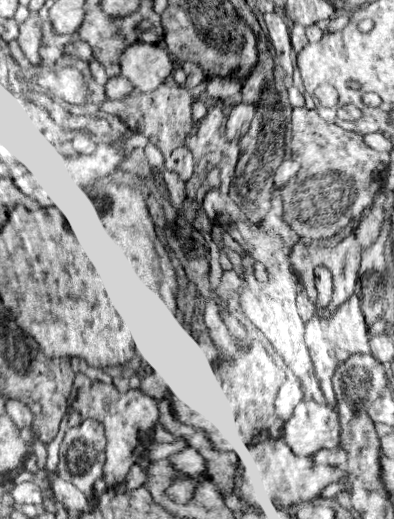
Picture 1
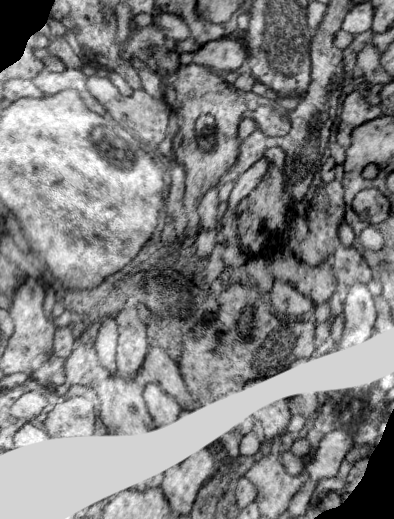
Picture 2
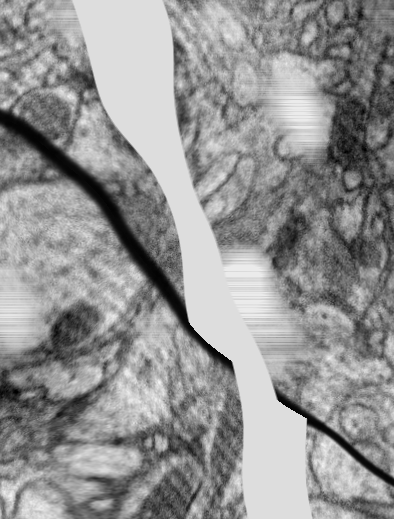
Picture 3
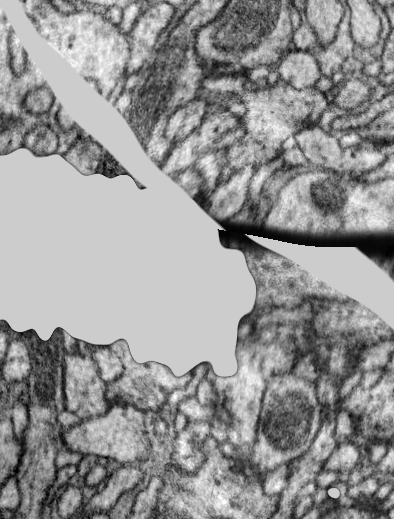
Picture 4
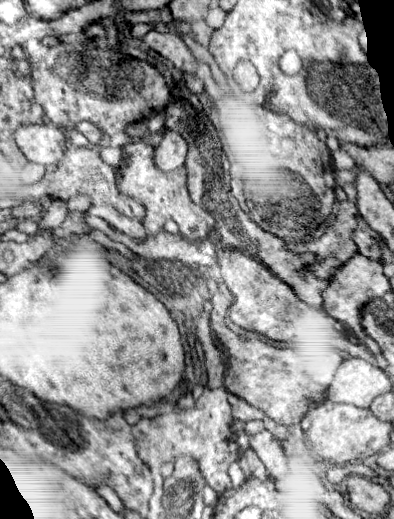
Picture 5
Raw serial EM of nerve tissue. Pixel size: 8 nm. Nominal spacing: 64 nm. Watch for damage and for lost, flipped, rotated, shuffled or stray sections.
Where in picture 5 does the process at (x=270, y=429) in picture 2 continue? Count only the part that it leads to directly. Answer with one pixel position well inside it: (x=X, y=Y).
(x=361, y=280)

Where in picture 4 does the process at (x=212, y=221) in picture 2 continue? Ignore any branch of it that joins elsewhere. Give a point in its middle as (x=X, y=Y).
(x=229, y=197)

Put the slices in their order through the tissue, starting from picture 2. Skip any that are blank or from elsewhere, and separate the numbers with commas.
2, 3, 4, 1, 5

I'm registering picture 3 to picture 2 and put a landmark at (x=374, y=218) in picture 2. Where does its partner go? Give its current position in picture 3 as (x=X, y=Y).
(x=372, y=416)

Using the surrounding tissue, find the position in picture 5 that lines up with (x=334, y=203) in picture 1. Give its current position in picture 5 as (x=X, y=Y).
(x=295, y=206)

